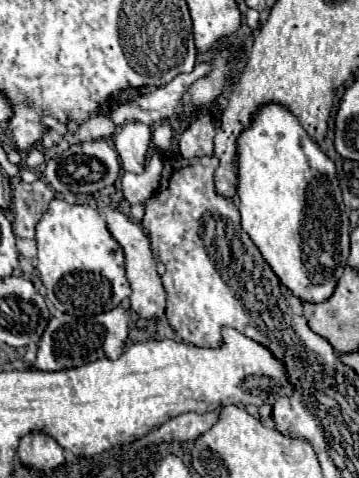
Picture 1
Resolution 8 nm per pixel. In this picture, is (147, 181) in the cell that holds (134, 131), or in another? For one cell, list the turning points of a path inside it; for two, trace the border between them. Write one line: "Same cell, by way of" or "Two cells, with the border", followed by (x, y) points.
Two cells, with the border (122, 173), (133, 173), (138, 175), (142, 174), (146, 166), (147, 156), (149, 155)

